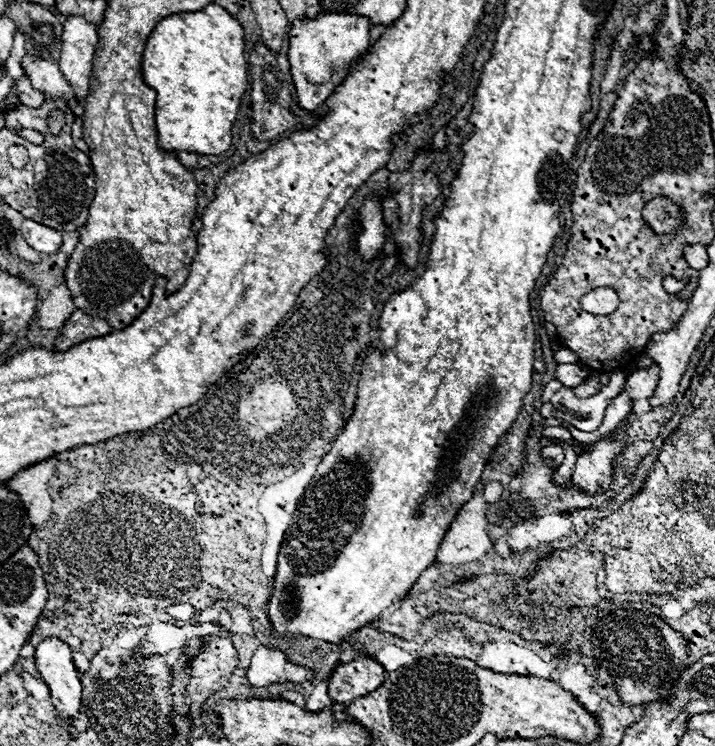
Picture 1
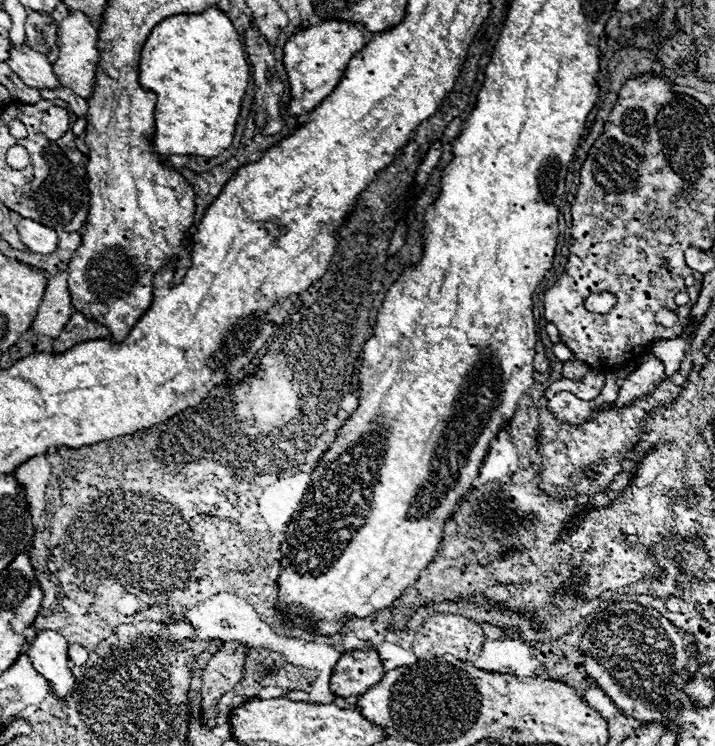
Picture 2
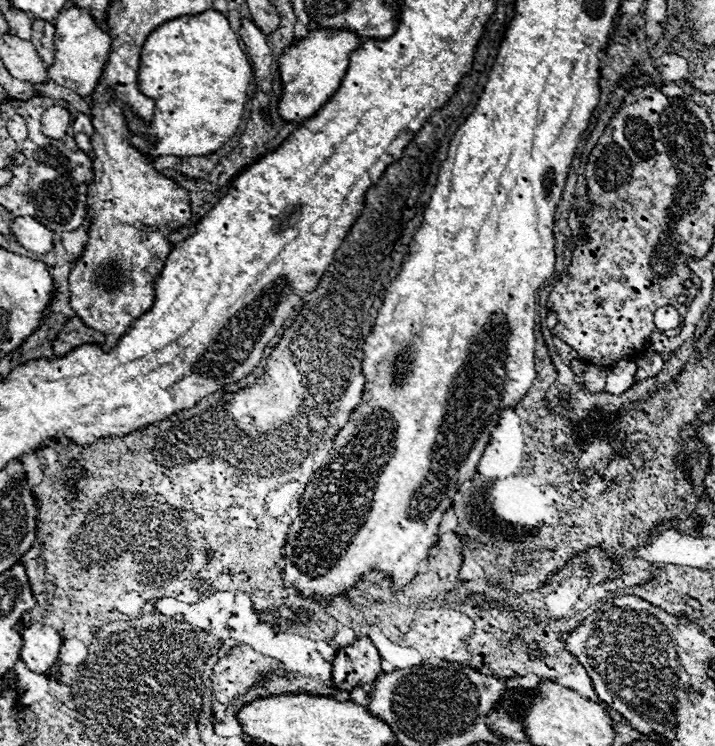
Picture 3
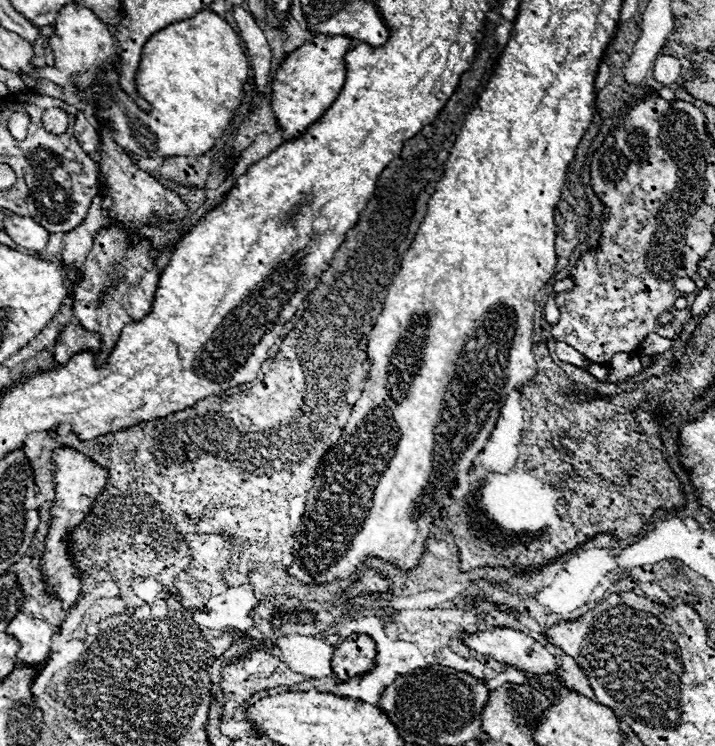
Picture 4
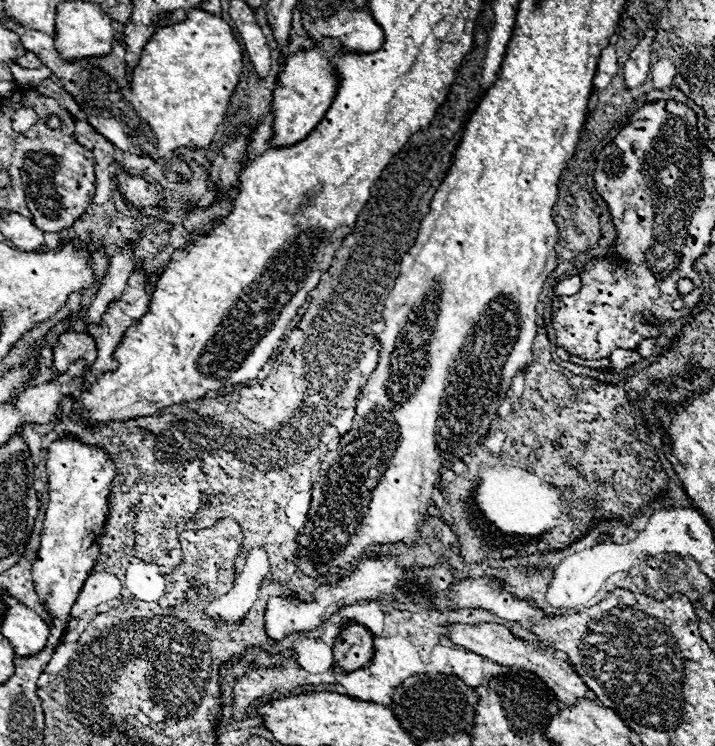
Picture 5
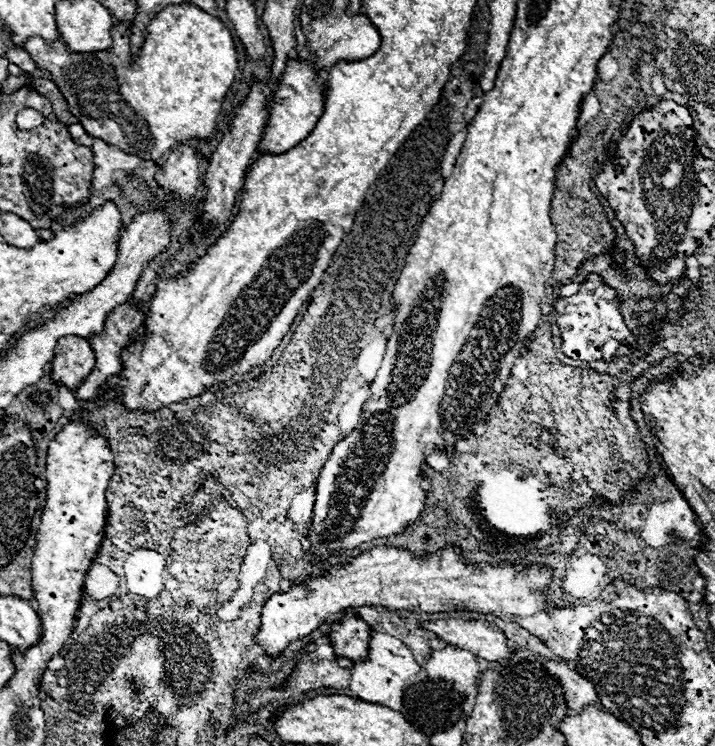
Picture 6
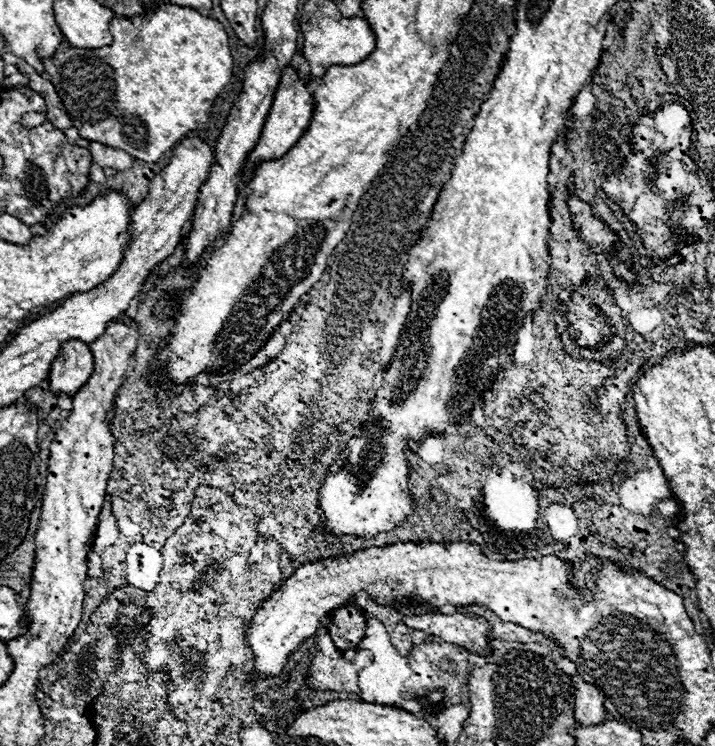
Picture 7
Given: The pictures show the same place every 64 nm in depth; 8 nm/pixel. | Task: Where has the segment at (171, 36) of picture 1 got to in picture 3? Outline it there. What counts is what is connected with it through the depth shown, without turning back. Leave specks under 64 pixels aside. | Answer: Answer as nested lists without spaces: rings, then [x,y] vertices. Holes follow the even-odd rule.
[[[216,10],[202,12],[200,16],[180,16],[176,20],[168,20],[156,28],[142,46],[140,70],[138,70],[138,86],[142,94],[156,100],[156,114],[152,124],[132,126],[134,138],[132,144],[148,156],[208,156],[220,150],[236,132],[244,102],[246,90],[252,80],[252,66],[244,50],[240,48],[240,40],[230,28],[230,22],[224,14]]]

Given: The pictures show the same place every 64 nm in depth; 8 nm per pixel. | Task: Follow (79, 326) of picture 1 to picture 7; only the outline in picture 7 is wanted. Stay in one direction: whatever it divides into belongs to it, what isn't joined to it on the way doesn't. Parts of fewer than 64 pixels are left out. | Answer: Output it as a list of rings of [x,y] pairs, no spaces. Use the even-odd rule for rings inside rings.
[[[68,340],[60,348],[60,356],[54,360],[50,370],[50,388],[52,392],[60,394],[66,392],[74,396],[82,384],[90,378],[94,370],[94,358],[82,340]]]

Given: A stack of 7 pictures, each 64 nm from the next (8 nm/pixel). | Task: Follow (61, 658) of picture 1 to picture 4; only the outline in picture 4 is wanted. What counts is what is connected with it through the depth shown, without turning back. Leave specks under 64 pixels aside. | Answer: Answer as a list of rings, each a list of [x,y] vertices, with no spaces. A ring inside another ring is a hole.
[[[18,612],[12,624],[8,624],[8,634],[20,642],[20,664],[38,664],[42,668],[52,658],[52,638],[56,630],[46,622]]]

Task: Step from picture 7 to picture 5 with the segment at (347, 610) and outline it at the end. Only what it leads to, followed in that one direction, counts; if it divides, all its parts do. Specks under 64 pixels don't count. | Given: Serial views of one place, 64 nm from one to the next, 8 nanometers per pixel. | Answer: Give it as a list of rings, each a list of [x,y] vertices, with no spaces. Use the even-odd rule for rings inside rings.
[[[344,624],[334,642],[334,666],[344,674],[364,668],[374,656],[372,634],[360,624]]]

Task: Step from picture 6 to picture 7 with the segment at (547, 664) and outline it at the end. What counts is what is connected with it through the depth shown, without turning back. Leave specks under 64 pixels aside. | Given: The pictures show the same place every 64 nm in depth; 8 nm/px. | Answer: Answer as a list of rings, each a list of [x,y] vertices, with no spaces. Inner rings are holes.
[[[572,676],[572,686],[576,688],[574,690],[576,720],[580,720],[584,724],[602,722],[606,718],[606,710],[604,710],[604,698],[598,692],[598,688],[580,680],[578,676]]]

